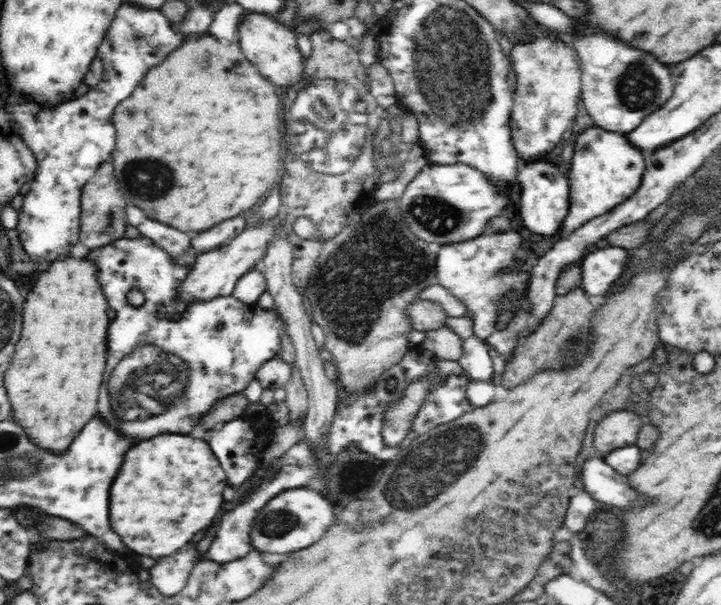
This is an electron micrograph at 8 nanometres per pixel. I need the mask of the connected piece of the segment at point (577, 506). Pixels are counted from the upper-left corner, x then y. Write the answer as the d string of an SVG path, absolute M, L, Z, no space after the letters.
M581 491L575 497L570 499L569 509L566 510L566 520L563 522L564 536L567 534L578 534L586 526L588 517L602 507L602 503L588 492Z

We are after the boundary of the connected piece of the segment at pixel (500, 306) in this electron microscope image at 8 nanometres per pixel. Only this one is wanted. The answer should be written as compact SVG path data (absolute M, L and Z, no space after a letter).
M514 230L490 236L476 236L472 240L440 245L436 261L437 282L448 288L456 298L466 304L473 321L473 334L484 341L493 332L501 330L498 326L498 312L509 312L514 315L516 309L506 294L513 290L520 297L520 308L531 310L532 303L526 298L530 272L512 272L520 266L522 256L526 254L522 246L522 236Z

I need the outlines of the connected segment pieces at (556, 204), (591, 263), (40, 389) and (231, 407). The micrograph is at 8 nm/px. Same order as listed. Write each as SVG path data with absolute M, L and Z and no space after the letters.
M521 162L517 170L518 201L515 210L526 229L535 237L538 234L548 237L560 236L564 232L565 219L570 208L570 185L566 174L562 174L550 162Z
M608 246L591 249L580 260L582 267L581 288L591 299L601 300L626 270L630 250L626 247Z
M64 258L64 260L53 260L52 264L40 274L38 282L34 284L34 288L28 292L26 296L26 302L24 302L24 308L22 308L22 322L24 322L24 328L22 328L22 338L18 340L18 346L15 346L16 352L14 352L12 360L9 362L8 370L5 372L5 384L6 392L10 401L10 405L13 406L12 420L16 423L21 423L26 435L29 436L37 446L46 448L46 451L50 452L62 452L66 451L71 442L74 441L74 436L78 435L78 430L82 430L84 424L88 420L92 419L94 412L98 413L98 392L100 392L100 386L102 386L102 376L104 376L104 368L106 368L106 336L108 336L108 326L110 326L110 318L106 316L108 314L108 302L104 298L104 292L102 292L102 284L96 276L97 265L92 260L86 260L86 258Z
M234 393L212 405L200 418L198 426L205 431L221 428L226 422L243 417L244 409L250 402L243 393Z

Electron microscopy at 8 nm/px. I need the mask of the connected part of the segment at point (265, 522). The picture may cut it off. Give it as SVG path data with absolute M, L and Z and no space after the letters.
M311 487L283 491L258 513L250 530L250 544L256 550L288 554L318 542L324 530L334 522L336 504L332 500L334 498Z

